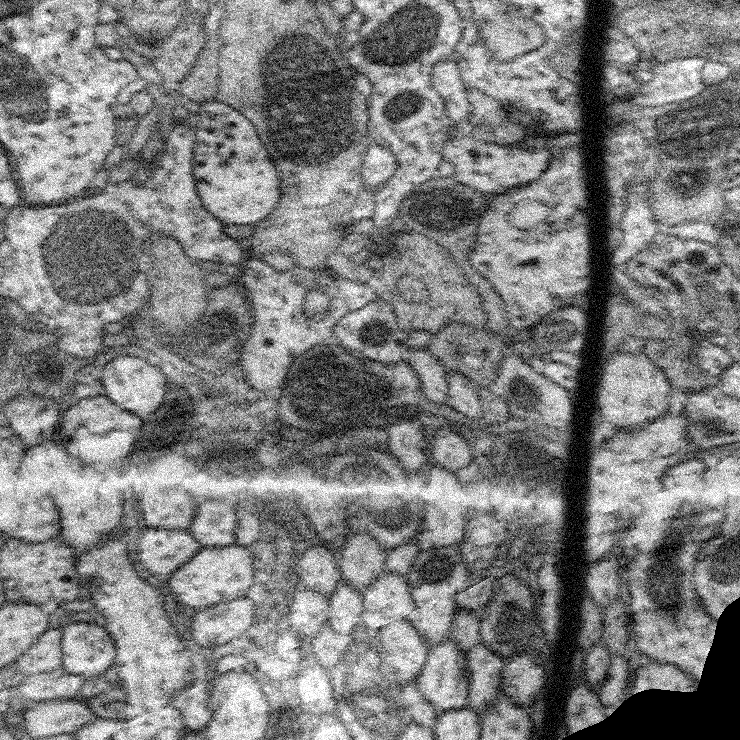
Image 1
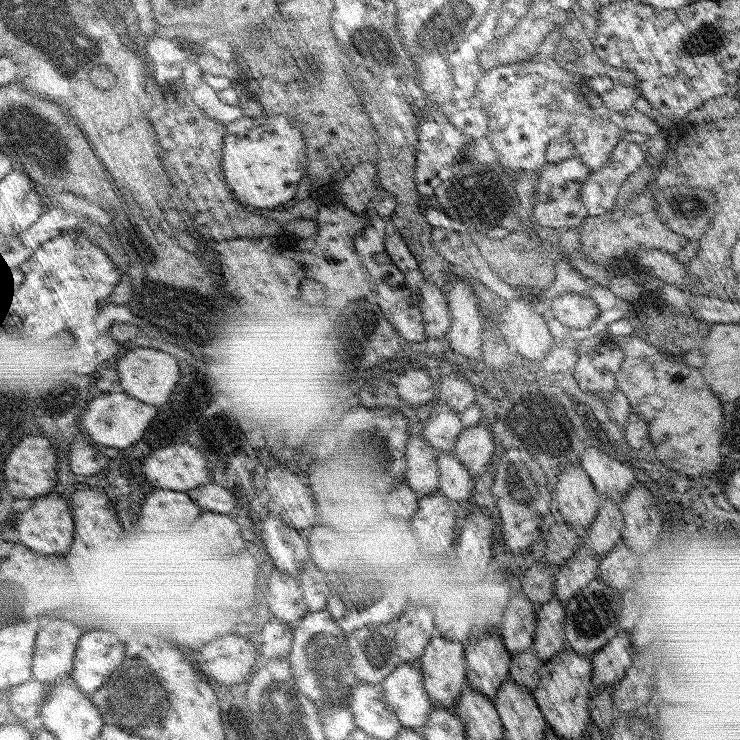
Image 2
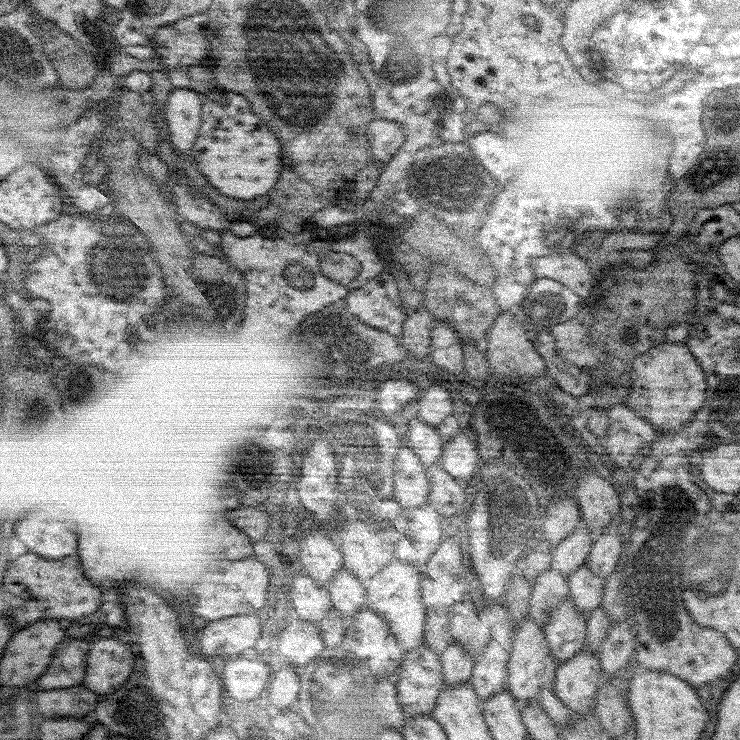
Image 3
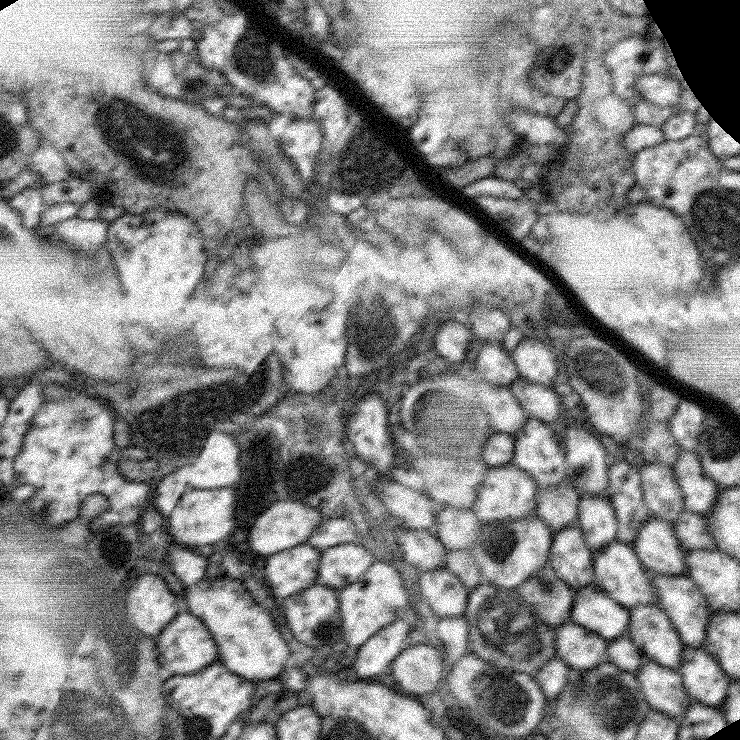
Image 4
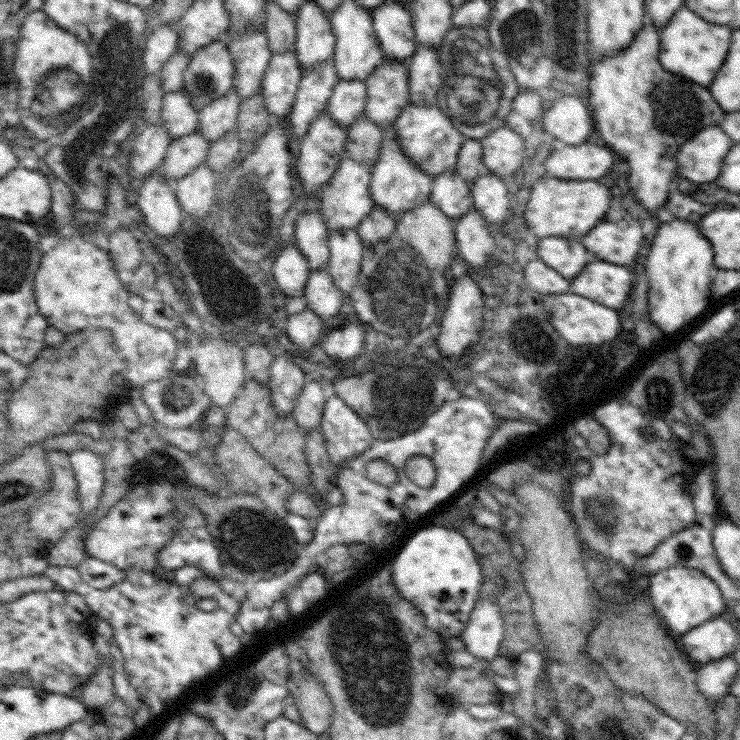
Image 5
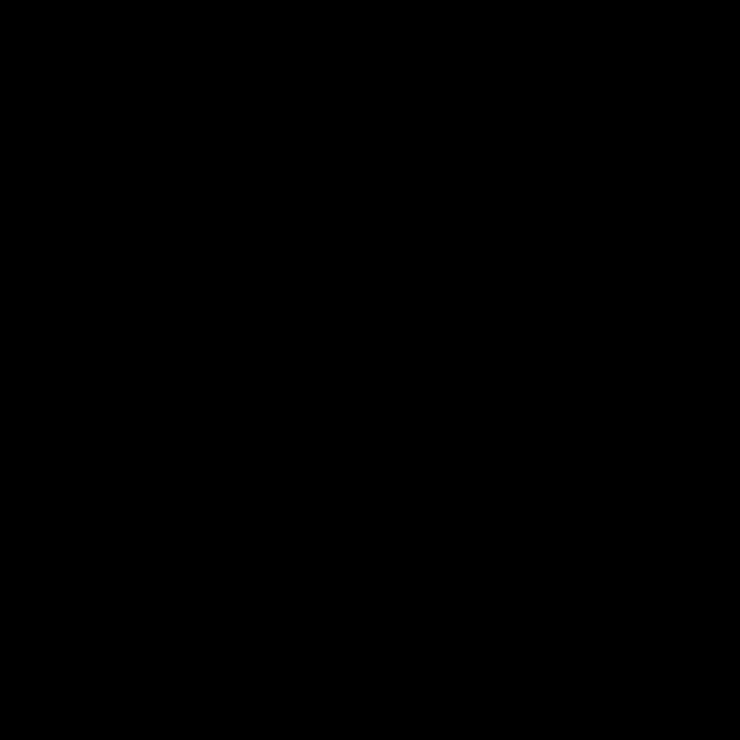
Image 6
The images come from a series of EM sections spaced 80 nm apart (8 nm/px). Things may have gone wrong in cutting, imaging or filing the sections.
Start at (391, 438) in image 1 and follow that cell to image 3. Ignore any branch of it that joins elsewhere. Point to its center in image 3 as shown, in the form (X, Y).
(394, 396)

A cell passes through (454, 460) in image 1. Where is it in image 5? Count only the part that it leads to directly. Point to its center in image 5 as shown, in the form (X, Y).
(304, 329)

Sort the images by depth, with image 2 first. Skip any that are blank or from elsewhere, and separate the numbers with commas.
2, 4, 5, 3, 1

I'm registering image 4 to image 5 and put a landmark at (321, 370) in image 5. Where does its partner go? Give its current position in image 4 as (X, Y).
(455, 312)

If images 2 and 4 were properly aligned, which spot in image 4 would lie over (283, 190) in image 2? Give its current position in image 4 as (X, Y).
(193, 263)

